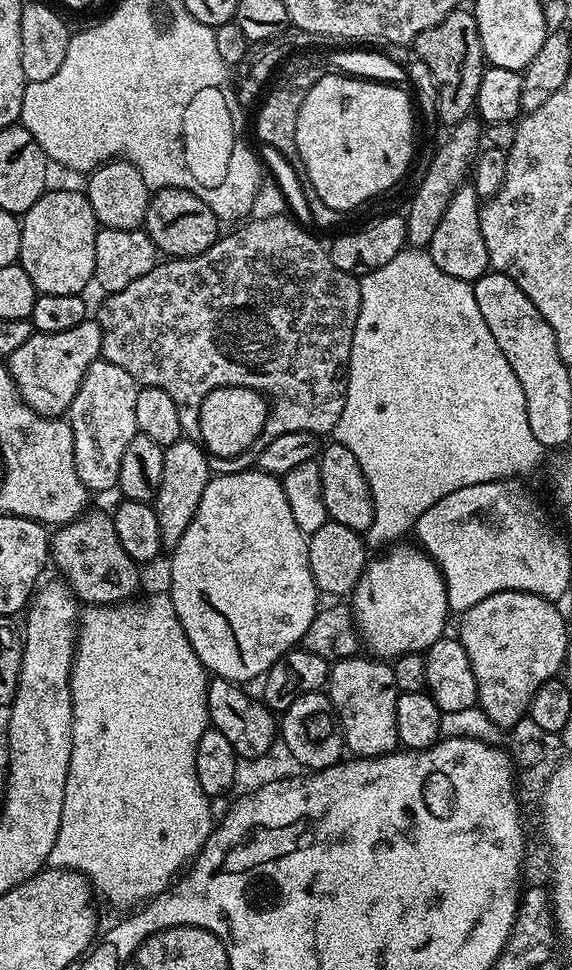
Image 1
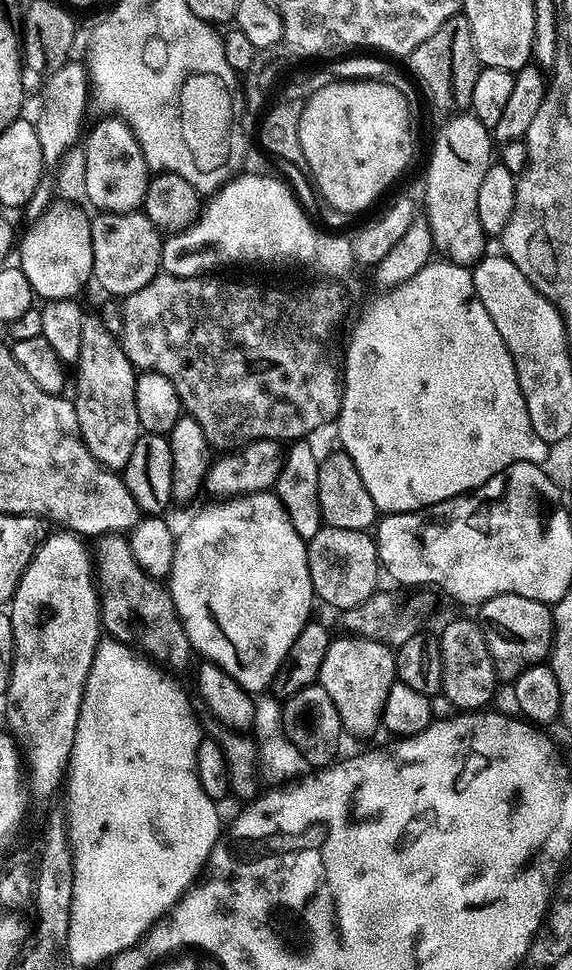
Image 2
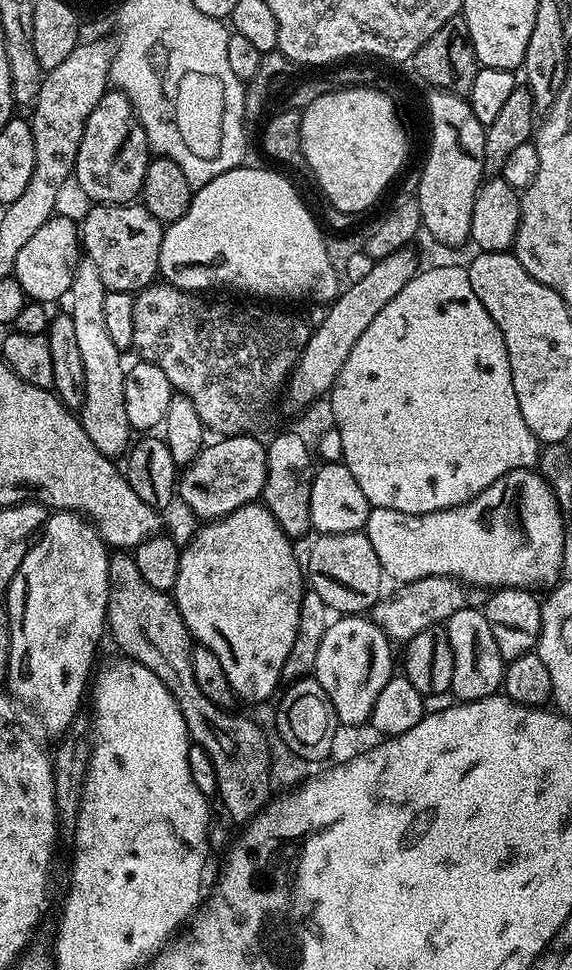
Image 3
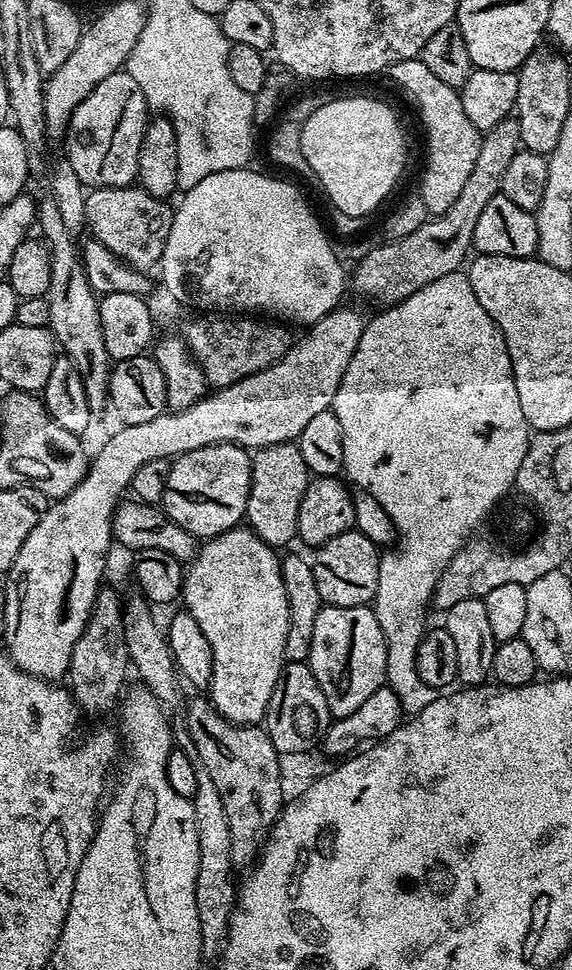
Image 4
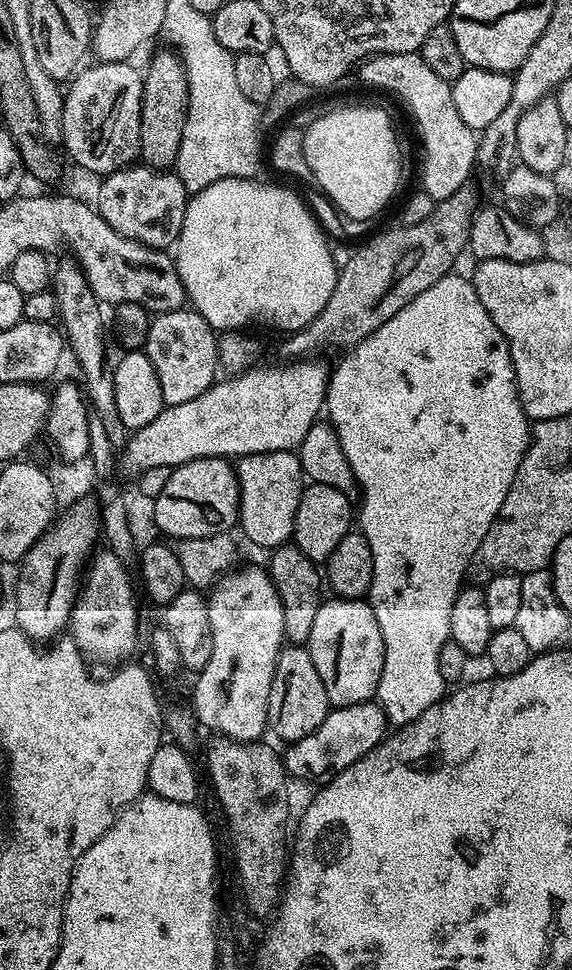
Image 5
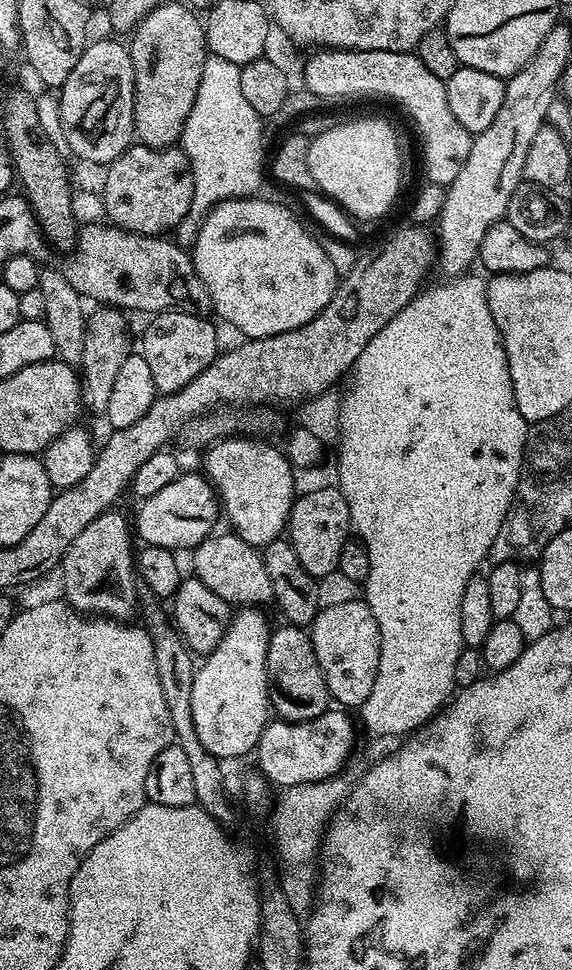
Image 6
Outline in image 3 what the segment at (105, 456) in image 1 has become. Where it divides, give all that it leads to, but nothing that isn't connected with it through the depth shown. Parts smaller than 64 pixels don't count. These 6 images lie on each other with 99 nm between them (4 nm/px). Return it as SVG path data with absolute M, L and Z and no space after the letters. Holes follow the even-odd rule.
M81 258L76 263L72 285L68 288L67 299L72 300L70 315L78 337L78 351L82 354L84 371L84 404L78 410L78 419L86 430L86 438L98 446L100 453L109 458L123 457L130 447L128 435L134 429L128 425L124 398L124 373L126 364L120 361L120 348L114 337L108 333L108 308L104 305L106 289L94 262Z

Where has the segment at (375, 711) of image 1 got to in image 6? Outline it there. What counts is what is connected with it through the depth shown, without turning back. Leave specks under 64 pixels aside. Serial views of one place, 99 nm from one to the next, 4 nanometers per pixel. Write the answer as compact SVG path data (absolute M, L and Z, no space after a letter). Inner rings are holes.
M363 599L340 600L337 604L321 607L310 625L310 635L318 666L326 678L328 695L337 705L348 710L359 709L374 690L380 665L380 631L374 614Z

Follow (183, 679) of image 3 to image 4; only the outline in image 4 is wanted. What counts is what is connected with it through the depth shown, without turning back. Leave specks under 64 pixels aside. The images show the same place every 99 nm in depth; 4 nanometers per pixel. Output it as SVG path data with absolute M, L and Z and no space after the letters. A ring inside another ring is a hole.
M207 699L192 700L188 709L184 712L182 724L188 730L188 734L198 756L202 760L202 766L210 774L219 797L222 798L222 806L225 807L226 823L230 826L230 858L232 867L236 870L247 870L256 862L260 849L264 847L272 827L276 825L276 819L280 816L280 810L285 803L279 796L278 783L278 760L281 753L276 751L274 742L268 737L263 727L251 724L235 724L226 719Z

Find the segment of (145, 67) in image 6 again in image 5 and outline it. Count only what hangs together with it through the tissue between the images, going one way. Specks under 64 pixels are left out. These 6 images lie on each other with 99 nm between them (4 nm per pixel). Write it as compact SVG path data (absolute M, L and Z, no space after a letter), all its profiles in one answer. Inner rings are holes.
M175 51L160 52L143 73L140 111L140 155L147 167L168 170L173 167L182 146L182 130L188 117L188 75Z

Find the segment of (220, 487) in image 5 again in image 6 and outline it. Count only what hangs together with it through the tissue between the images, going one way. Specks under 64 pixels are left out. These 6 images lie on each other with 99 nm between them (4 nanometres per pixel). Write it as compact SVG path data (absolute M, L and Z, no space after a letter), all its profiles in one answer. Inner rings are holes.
M181 473L178 479L170 482L165 489L141 501L138 514L134 516L134 530L144 544L162 546L175 552L189 551L196 548L205 538L213 533L217 518L222 508L219 497L203 473Z

